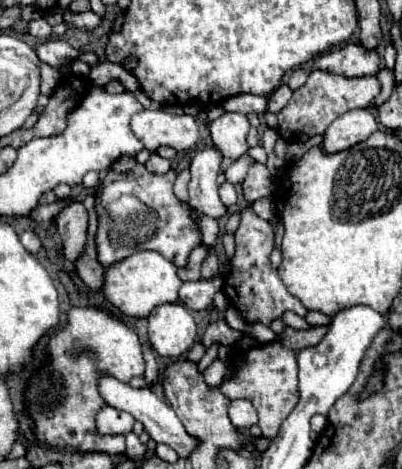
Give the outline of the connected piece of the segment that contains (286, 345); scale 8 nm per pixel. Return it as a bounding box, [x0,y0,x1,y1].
[220,326,326,438]

